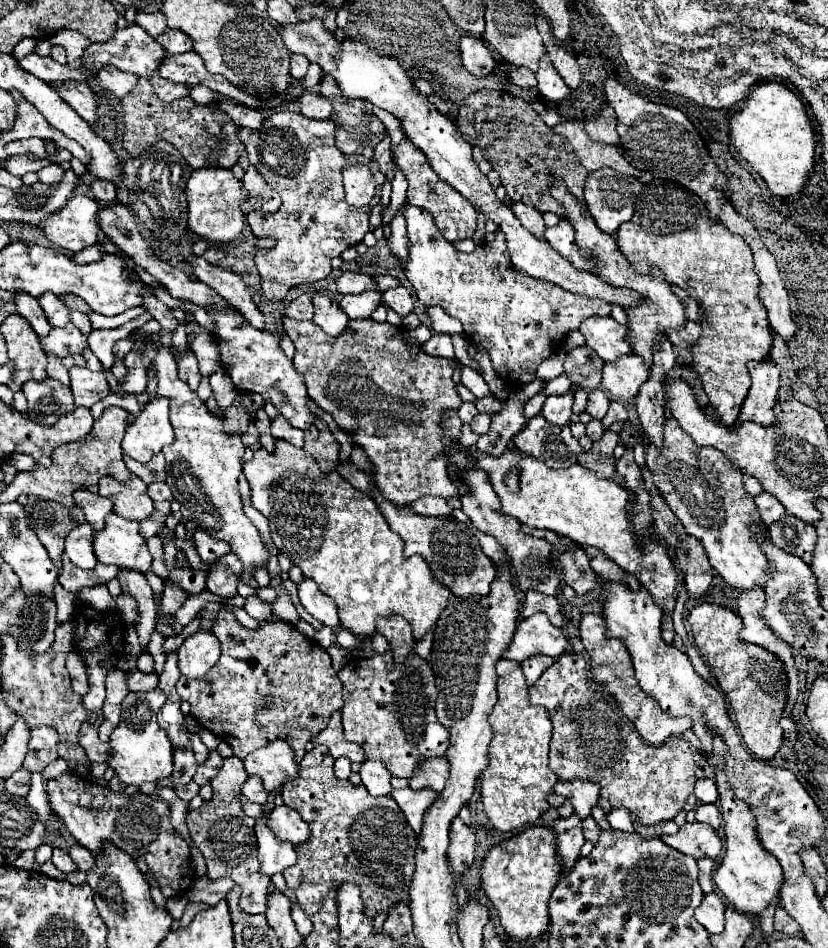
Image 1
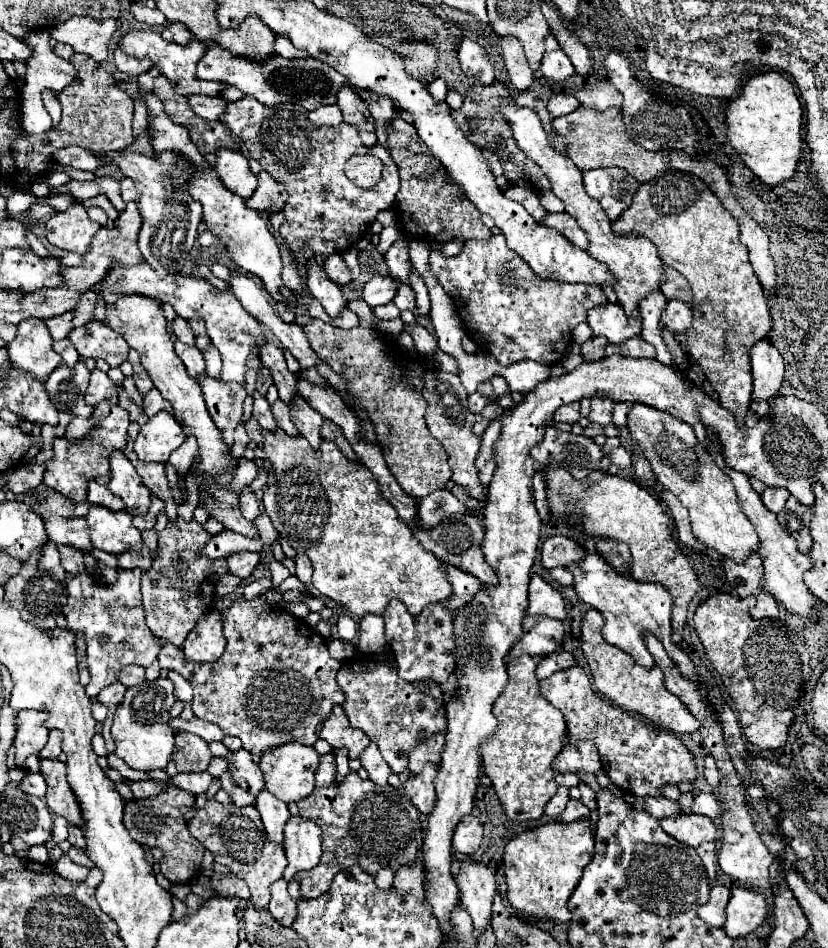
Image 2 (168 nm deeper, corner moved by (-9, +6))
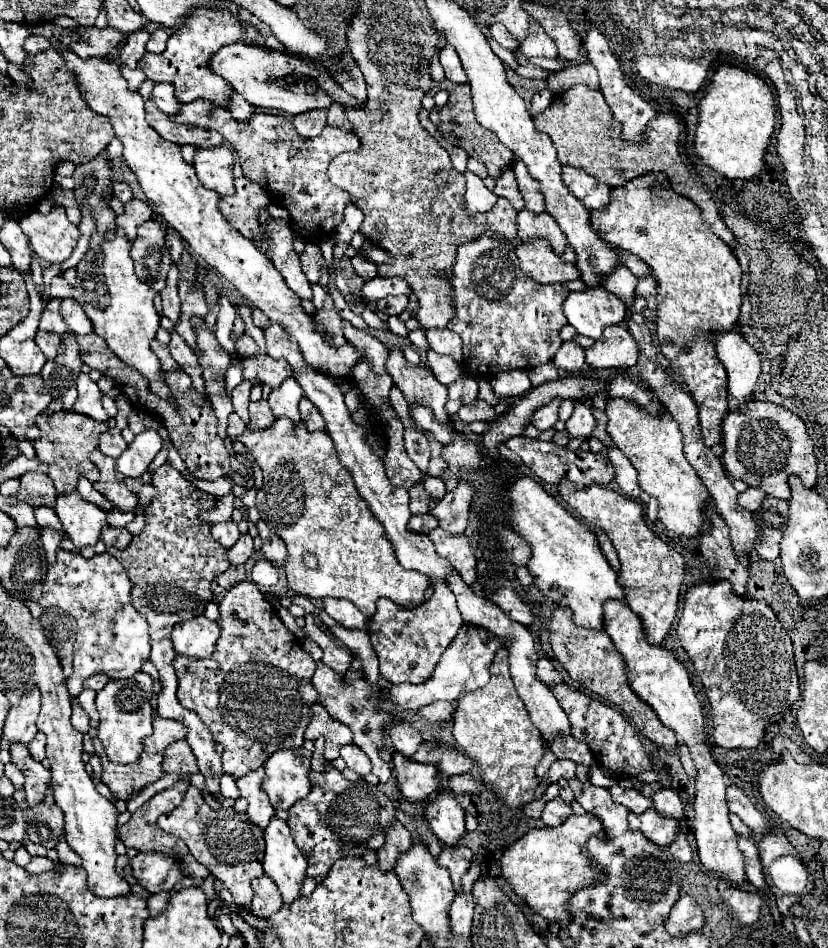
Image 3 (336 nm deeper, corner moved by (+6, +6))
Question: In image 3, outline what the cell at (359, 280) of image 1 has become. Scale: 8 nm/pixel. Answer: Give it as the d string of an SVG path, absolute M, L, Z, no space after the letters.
M306 244L302 256L300 256L300 264L302 264L302 272L306 274L308 282L310 284L316 284L318 278L320 278L320 264L322 264L322 254L320 254L320 248L318 244Z

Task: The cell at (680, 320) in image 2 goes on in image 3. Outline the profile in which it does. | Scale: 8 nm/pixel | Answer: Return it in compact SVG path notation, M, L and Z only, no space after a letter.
M642 276L638 280L640 280L640 284L636 286L636 292L640 296L644 296L644 300L646 300L646 308L642 312L644 312L646 318L652 320L654 318L654 312L656 312L656 292L658 292L656 280L652 276Z

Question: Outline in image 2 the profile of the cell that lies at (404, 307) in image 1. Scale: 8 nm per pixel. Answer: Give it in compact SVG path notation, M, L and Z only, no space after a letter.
M399 284L397 288L397 294L393 298L393 304L399 308L399 310L415 310L415 292L409 284Z

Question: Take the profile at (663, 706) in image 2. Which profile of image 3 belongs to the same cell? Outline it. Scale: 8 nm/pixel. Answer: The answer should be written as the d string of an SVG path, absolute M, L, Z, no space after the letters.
M558 606L552 612L548 630L550 630L550 646L554 652L554 658L564 666L564 670L570 674L572 680L580 682L590 692L596 692L602 700L608 700L610 704L614 704L622 712L626 712L626 716L636 726L636 730L642 736L646 736L648 740L652 740L658 748L672 752L678 746L676 734L674 732L662 732L662 724L660 724L658 716L654 714L654 710L648 704L640 702L640 698L634 696L634 692L630 690L624 660L604 630L590 630L590 628L576 626L572 622L572 612L564 606Z

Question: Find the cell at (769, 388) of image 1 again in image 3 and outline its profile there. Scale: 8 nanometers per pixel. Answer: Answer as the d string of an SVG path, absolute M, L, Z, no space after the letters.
M714 332L714 350L728 376L728 410L734 412L752 396L760 374L760 358L740 332Z

